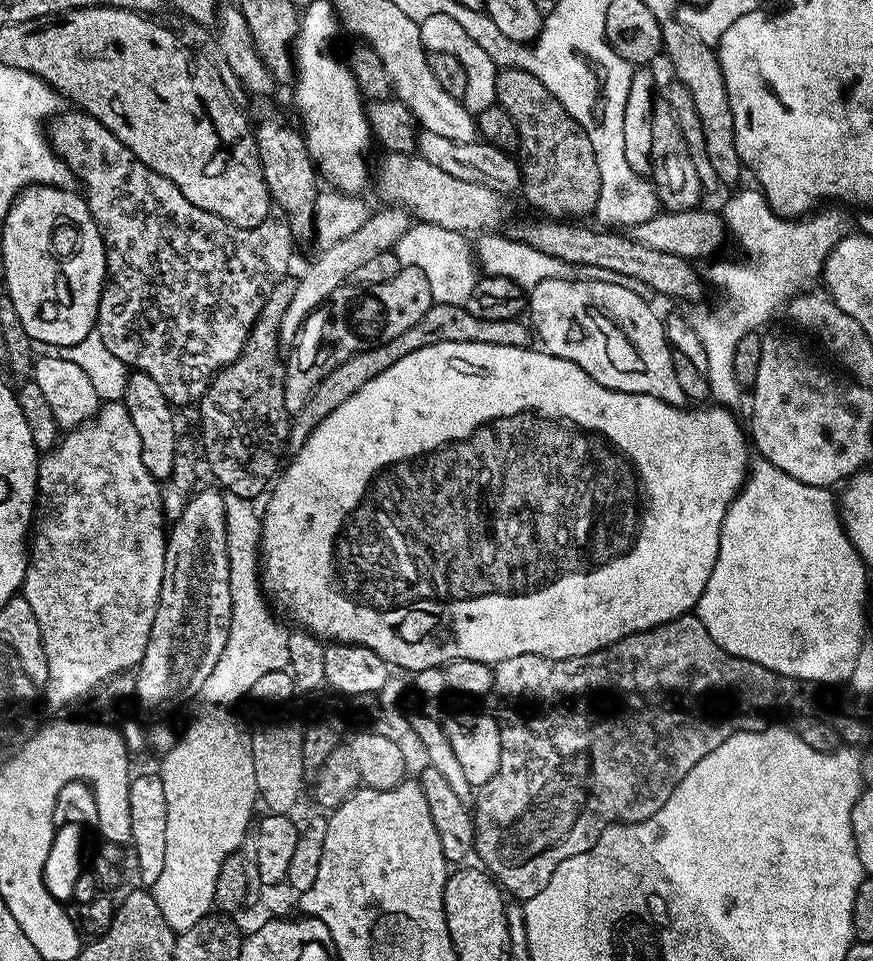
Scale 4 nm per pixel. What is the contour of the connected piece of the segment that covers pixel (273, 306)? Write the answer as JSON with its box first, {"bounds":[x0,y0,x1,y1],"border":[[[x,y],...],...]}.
{"bounds":[198,274,298,501],"border":[[[292,274],[283,276],[278,286],[270,290],[254,326],[248,331],[242,354],[233,364],[227,364],[221,372],[216,373],[212,383],[205,390],[204,397],[198,402],[200,436],[204,439],[204,456],[208,459],[208,468],[212,471],[213,478],[217,480],[215,483],[224,492],[234,494],[238,498],[255,501],[256,496],[263,497],[277,479],[282,461],[285,459],[284,452],[286,453],[288,448],[290,415],[286,410],[283,393],[286,364],[282,356],[280,360],[280,351],[282,351],[280,331],[282,318],[286,315],[290,301],[294,299],[294,290],[298,290],[298,279]]]}

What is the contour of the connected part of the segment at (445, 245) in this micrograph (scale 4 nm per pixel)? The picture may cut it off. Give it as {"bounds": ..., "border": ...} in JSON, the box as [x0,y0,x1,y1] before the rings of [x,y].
{"bounds":[394,222,478,305],"border":[[[416,222],[399,239],[394,251],[401,267],[416,268],[426,275],[435,303],[465,305],[468,302],[478,279],[478,268],[475,263],[473,245],[463,233],[428,222]]]}

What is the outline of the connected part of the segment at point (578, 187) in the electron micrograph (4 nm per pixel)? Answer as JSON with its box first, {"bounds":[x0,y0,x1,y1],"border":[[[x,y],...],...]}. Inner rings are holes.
{"bounds":[496,68,600,218],"border":[[[501,68],[496,73],[496,103],[514,118],[520,135],[518,163],[522,177],[522,193],[540,212],[552,218],[591,217],[596,211],[600,193],[598,162],[594,158],[594,146],[570,118],[570,114],[530,74],[521,68]]]}

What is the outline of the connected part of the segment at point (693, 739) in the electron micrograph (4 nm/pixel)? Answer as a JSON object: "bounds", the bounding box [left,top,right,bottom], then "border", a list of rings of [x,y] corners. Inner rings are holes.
{"bounds":[474,711,766,902],"border":[[[755,711],[752,712],[744,712],[740,717],[724,716],[721,720],[703,720],[700,716],[687,716],[684,712],[656,712],[649,718],[648,721],[640,720],[637,724],[635,718],[632,716],[599,716],[596,712],[568,712],[565,716],[555,716],[552,712],[544,712],[541,716],[520,716],[517,720],[510,721],[508,725],[505,723],[500,730],[500,757],[498,758],[498,770],[494,774],[494,778],[490,778],[490,782],[483,784],[474,796],[474,801],[476,800],[476,810],[474,806],[474,825],[476,828],[476,843],[474,845],[474,852],[477,857],[480,855],[481,861],[479,860],[479,863],[482,865],[484,871],[500,885],[501,889],[503,889],[509,897],[515,898],[520,902],[534,898],[534,894],[538,894],[538,890],[542,890],[542,886],[546,886],[546,882],[550,882],[550,878],[554,874],[554,870],[558,870],[558,866],[562,862],[566,862],[566,858],[574,858],[574,854],[582,854],[586,850],[590,850],[594,846],[594,842],[597,838],[599,838],[601,834],[603,834],[604,831],[612,824],[637,824],[640,820],[645,820],[646,818],[653,816],[656,811],[660,809],[666,801],[668,801],[670,794],[676,789],[677,782],[679,782],[679,780],[681,780],[682,777],[685,776],[685,774],[688,773],[688,771],[692,769],[697,762],[704,758],[706,754],[710,754],[710,750],[714,750],[726,738],[730,738],[736,732],[757,732],[758,730],[765,728],[766,720],[763,720],[760,716],[755,716],[755,714],[760,715]]]}

